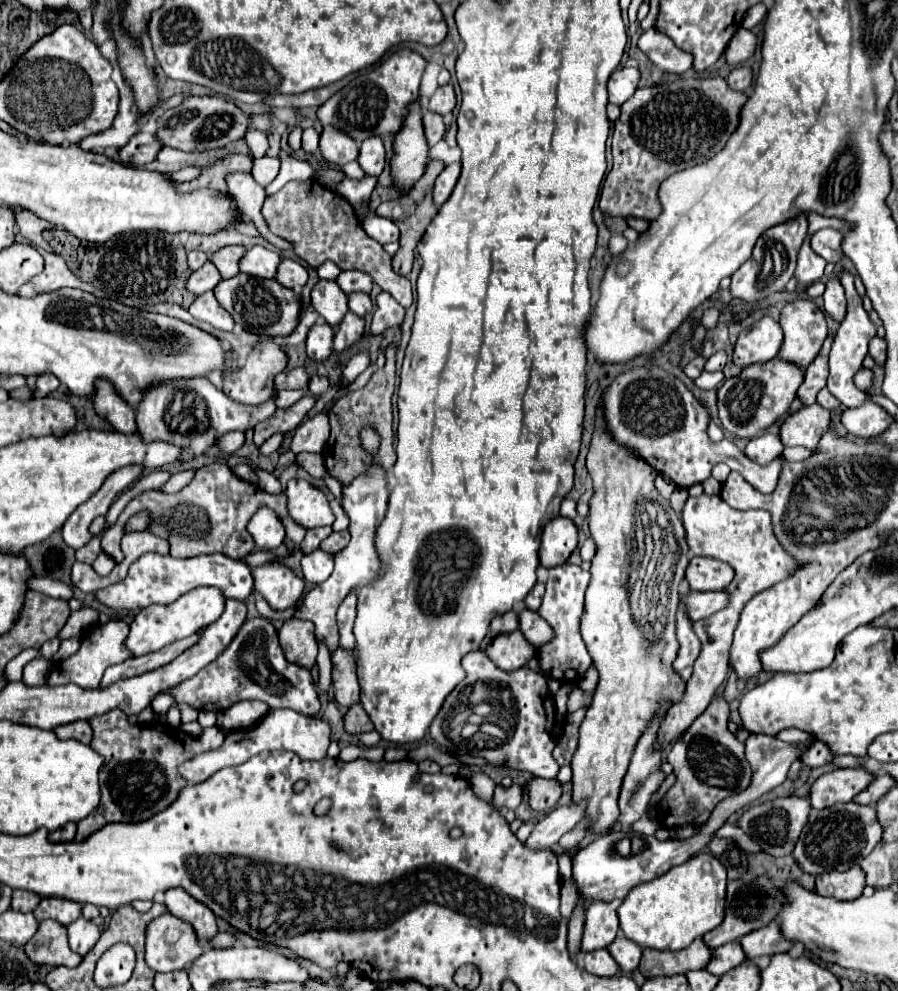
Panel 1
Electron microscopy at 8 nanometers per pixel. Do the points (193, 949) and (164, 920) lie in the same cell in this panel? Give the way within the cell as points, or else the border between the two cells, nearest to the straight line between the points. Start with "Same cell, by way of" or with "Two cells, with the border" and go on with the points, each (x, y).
Same cell, by way of (189, 936)

